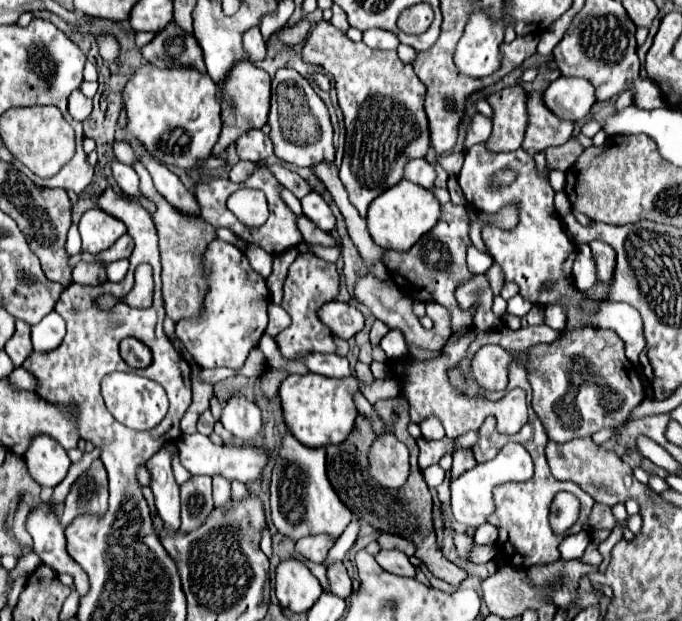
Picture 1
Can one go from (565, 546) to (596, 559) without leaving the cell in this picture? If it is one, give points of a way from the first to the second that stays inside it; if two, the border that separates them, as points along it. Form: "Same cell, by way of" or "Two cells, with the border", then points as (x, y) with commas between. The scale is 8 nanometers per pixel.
Two cells, with the border (578, 560), (584, 554), (586, 547), (588, 547), (589, 545), (589, 540), (591, 540)

